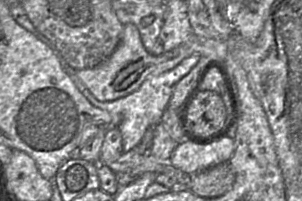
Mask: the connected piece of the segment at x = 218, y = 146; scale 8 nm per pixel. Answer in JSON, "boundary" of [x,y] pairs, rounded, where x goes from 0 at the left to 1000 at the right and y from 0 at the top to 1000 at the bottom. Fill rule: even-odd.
{"boundary":[[[755,672],[689,716],[606,697],[573,751],[563,806],[579,836],[639,871],[712,821],[758,806],[775,751],[775,692]]]}

